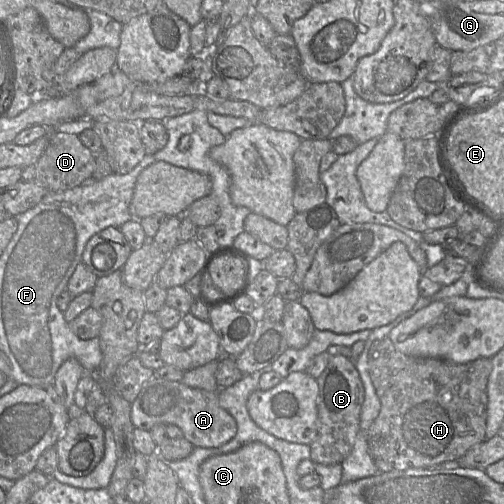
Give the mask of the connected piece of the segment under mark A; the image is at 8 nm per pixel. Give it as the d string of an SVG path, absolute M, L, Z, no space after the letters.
M153 377L131 403L131 420L136 428L150 431L157 424L178 426L194 447L220 447L237 433L235 419L218 402L218 393L191 388L182 382Z

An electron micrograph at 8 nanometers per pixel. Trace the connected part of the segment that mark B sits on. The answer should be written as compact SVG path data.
M341 355L330 357L326 369L316 381L319 387L319 430L316 440L310 444L310 460L323 465L342 463L350 454L360 429L365 389L354 362Z

